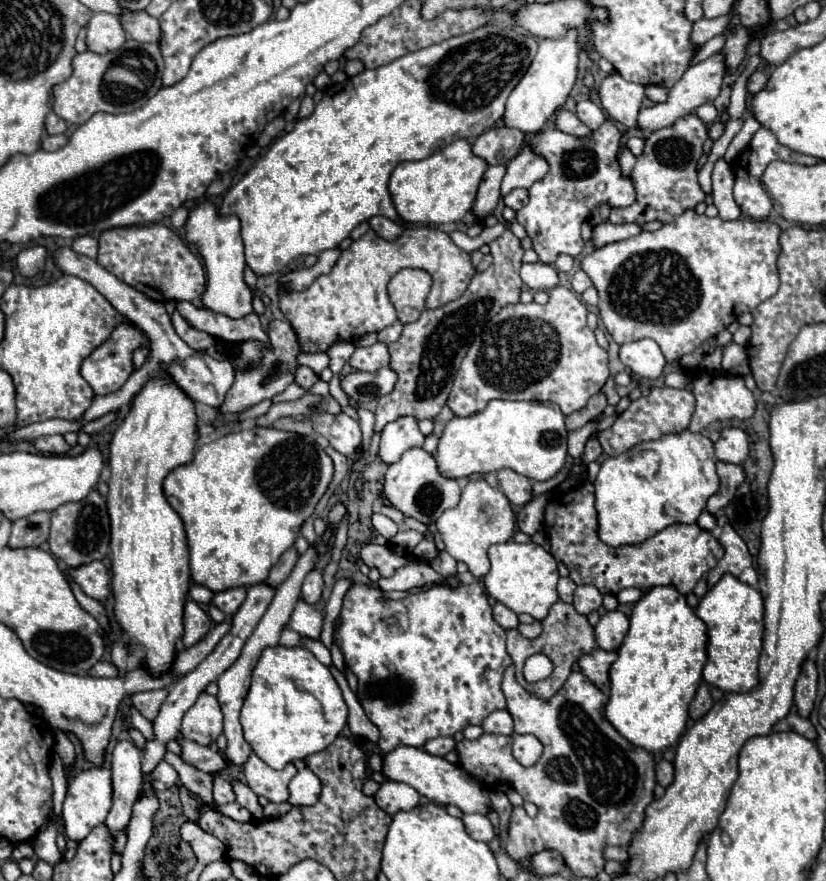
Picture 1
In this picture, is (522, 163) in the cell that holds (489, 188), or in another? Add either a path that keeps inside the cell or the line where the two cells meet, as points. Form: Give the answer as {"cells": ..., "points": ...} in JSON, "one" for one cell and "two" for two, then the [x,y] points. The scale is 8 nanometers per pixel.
{"cells":"two","points":[[502,197],[500,187],[503,176],[506,174],[506,165]]}

